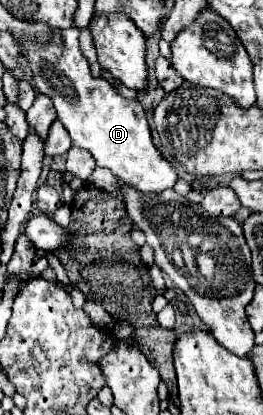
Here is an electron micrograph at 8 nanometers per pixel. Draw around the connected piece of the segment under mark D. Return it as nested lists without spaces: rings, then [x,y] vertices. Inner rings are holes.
[[[78,28],[62,30],[64,46],[34,46],[24,38],[16,38],[28,56],[38,92],[52,98],[58,120],[68,130],[72,144],[88,150],[94,156],[96,166],[108,168],[118,180],[142,194],[160,194],[162,190],[172,188],[178,180],[176,168],[156,150],[142,104],[116,94],[106,78],[92,76],[88,60],[78,46],[78,34]]]

